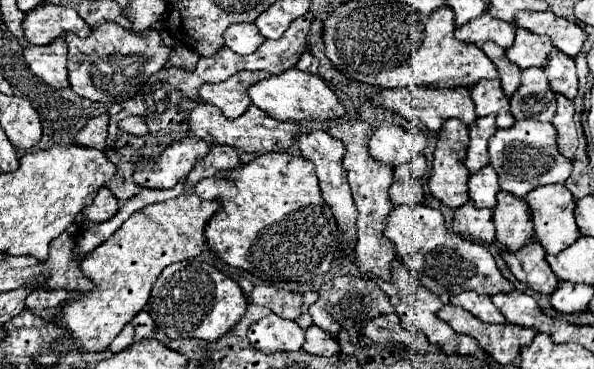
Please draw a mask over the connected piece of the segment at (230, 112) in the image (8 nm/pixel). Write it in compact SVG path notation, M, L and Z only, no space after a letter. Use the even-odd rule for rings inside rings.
M236 72L234 76L230 76L220 84L204 84L200 88L200 98L204 102L218 106L226 118L238 118L252 104L248 96L248 88L254 82L260 82L262 78L268 76L270 74L266 72Z

